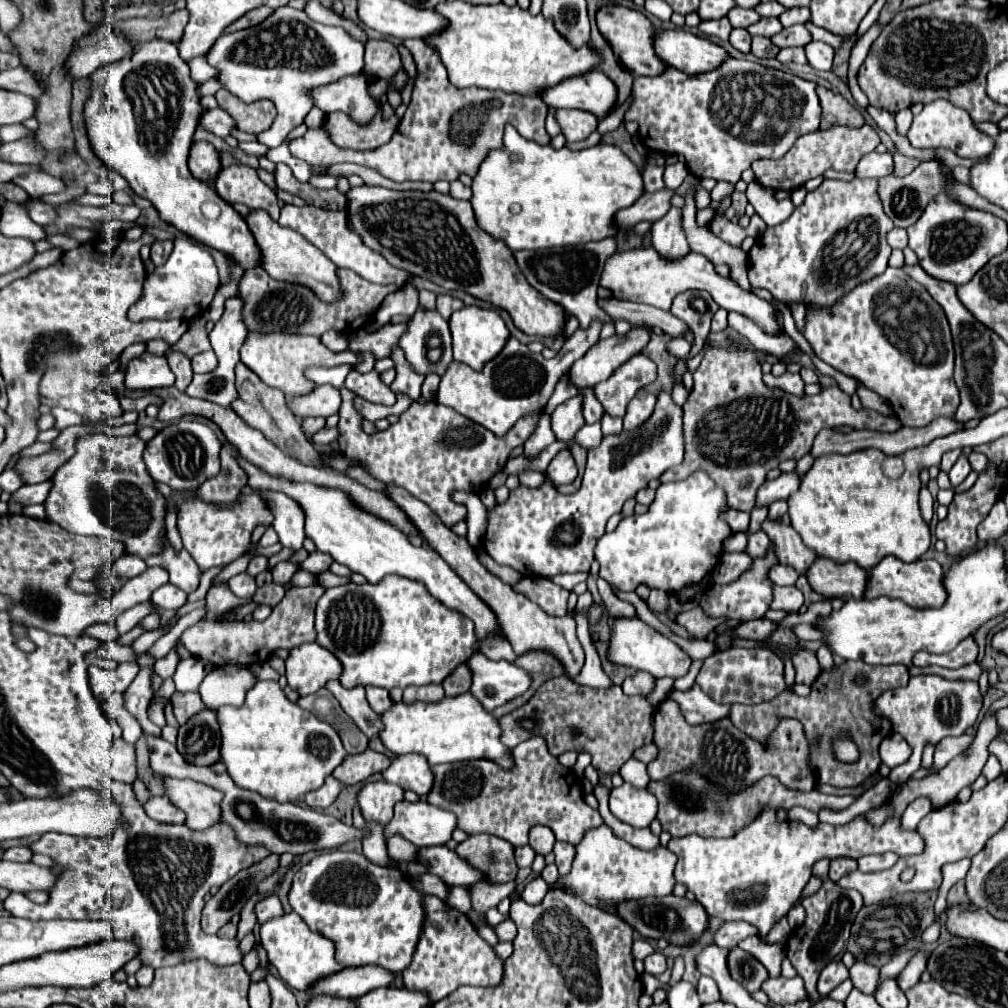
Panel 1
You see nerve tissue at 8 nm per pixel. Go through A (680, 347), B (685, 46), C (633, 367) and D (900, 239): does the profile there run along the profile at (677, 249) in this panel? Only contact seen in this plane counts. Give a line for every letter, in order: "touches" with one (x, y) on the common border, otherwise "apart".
A: apart
B: apart
C: apart
D: apart

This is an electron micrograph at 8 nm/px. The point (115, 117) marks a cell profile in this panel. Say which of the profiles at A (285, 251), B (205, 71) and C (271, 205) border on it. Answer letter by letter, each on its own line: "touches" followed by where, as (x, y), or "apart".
A: touches (254, 240)
B: touches (190, 74)
C: touches (221, 196)

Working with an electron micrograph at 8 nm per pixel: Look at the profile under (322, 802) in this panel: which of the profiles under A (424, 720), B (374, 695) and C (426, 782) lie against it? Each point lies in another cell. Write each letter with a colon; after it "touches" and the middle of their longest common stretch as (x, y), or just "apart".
A: apart
B: apart
C: apart

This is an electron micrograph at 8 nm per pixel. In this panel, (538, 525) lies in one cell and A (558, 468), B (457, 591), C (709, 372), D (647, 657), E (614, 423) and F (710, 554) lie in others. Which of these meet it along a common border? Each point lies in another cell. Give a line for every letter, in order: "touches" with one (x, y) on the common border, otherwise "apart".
A: touches (551, 479)
B: apart
C: touches (683, 444)
D: apart
E: touches (614, 433)
F: touches (596, 544)

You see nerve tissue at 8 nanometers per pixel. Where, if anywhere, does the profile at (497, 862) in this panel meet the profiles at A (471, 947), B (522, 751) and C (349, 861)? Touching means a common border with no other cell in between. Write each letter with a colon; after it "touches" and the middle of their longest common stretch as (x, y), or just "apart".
A: apart
B: touches (495, 836)
C: apart

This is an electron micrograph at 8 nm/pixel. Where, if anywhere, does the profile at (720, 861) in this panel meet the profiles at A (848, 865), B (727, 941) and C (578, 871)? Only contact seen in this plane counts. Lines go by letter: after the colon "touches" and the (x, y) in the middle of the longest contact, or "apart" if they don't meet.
A: touches (844, 856)
B: touches (745, 922)
C: touches (675, 863)

